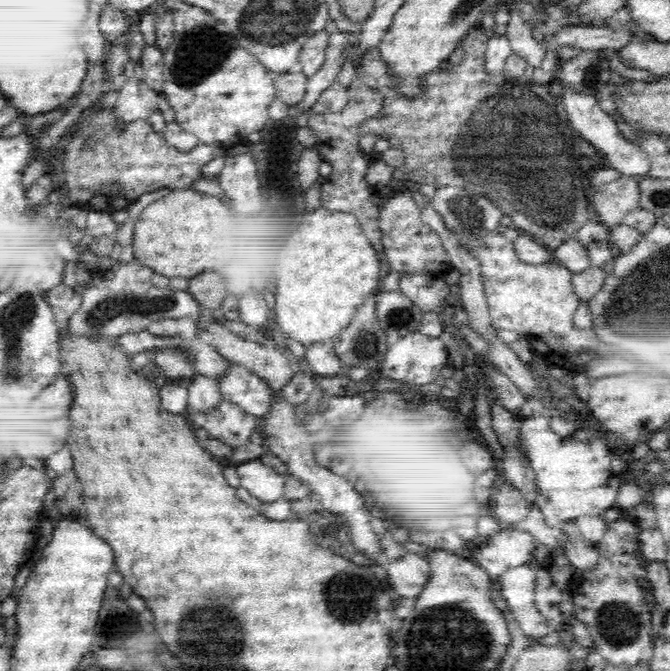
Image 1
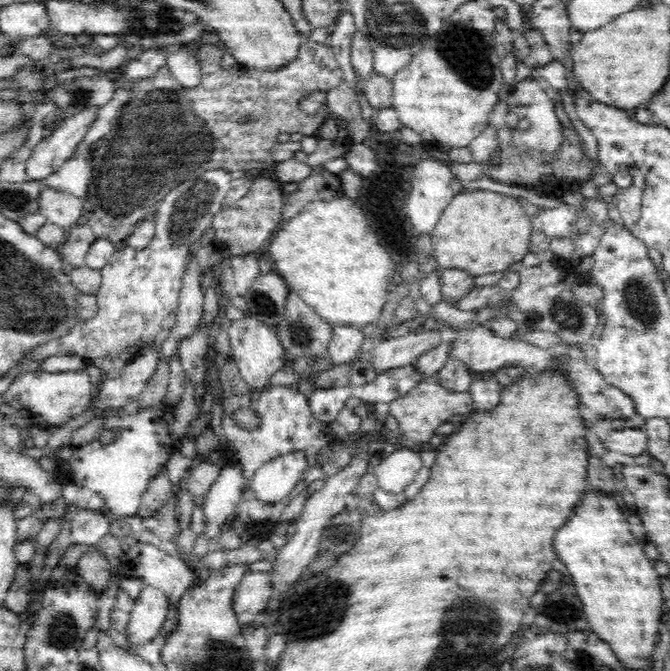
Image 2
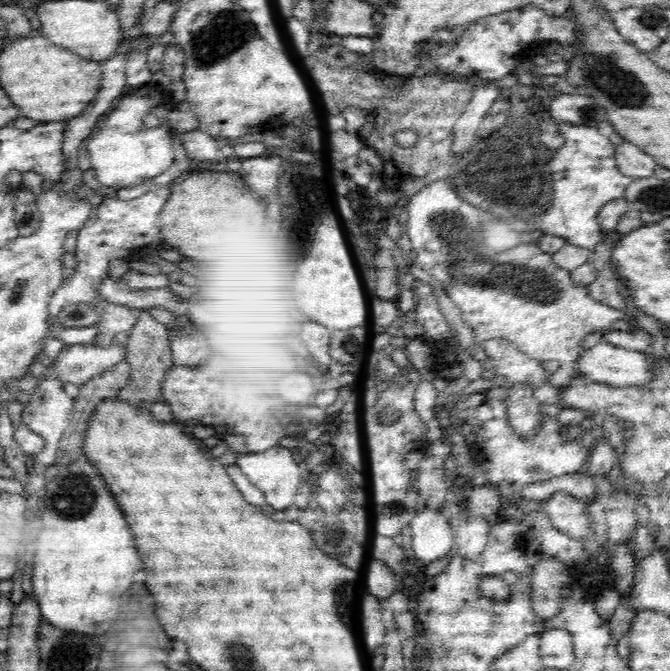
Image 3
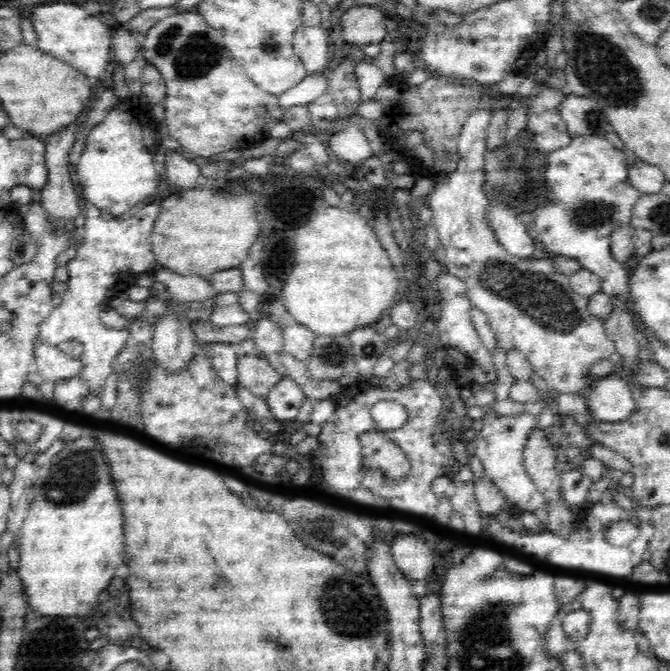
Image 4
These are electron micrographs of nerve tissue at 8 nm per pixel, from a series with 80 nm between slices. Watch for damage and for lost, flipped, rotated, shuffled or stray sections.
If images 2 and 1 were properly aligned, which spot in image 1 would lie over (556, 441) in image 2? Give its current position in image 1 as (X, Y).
(103, 446)

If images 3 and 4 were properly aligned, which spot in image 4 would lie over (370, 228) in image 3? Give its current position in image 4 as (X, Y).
(390, 224)

